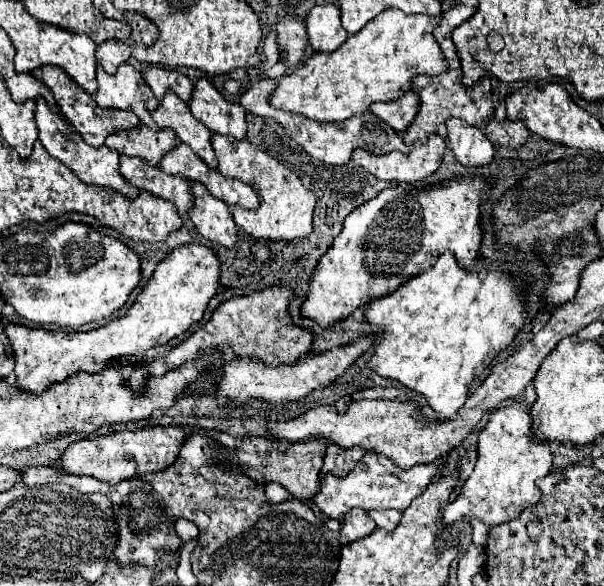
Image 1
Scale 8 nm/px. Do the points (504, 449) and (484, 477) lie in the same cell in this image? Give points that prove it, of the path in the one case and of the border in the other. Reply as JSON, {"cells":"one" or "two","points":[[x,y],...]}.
{"cells":"one","points":[[495,461]]}

